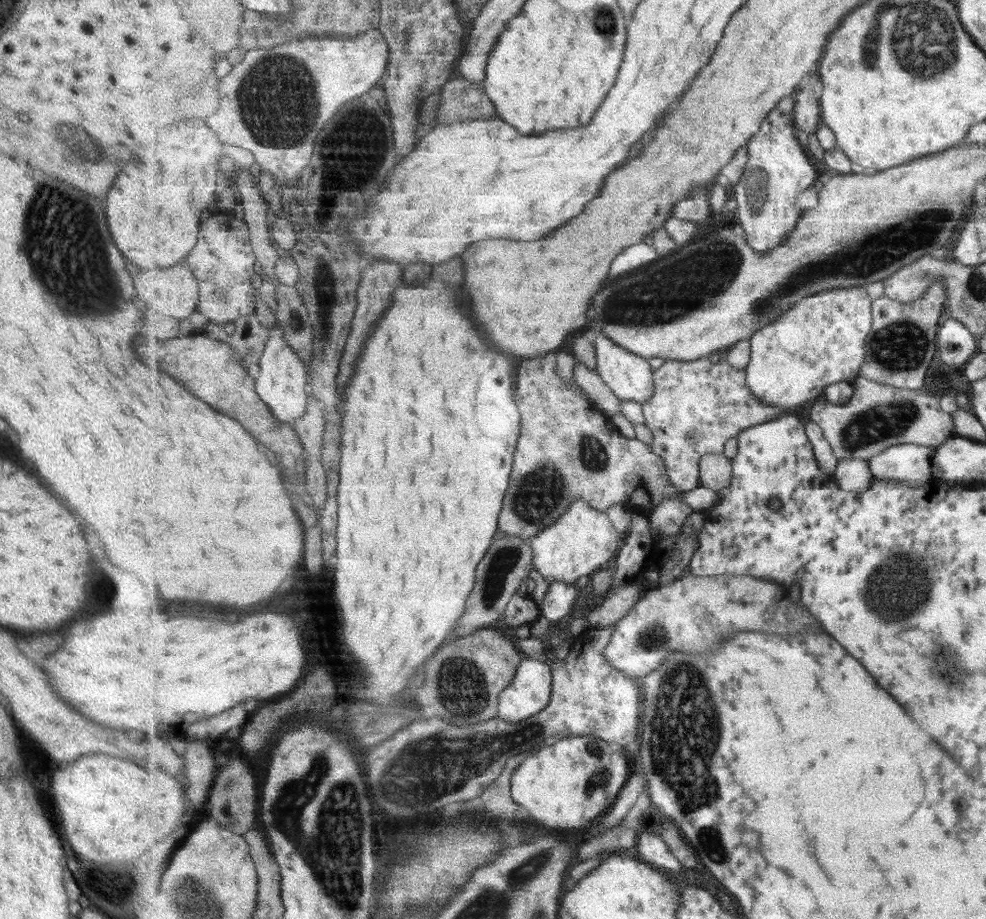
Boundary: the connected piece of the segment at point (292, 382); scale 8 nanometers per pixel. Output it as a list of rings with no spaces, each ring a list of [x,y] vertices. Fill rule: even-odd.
[[[277,319],[275,328],[270,329],[270,339],[260,362],[260,372],[256,379],[258,395],[265,404],[270,405],[270,409],[279,420],[294,424],[295,420],[305,416],[308,411],[310,399],[307,392],[308,379],[306,364],[285,340],[284,330]]]

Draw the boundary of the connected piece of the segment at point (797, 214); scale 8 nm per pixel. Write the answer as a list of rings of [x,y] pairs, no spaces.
[[[775,109],[763,121],[761,131],[759,131],[748,142],[749,162],[745,167],[742,179],[739,184],[734,185],[734,196],[737,202],[738,221],[746,232],[746,239],[750,245],[759,253],[765,254],[778,246],[781,246],[786,238],[795,230],[797,223],[801,220],[801,206],[797,202],[797,198],[801,196],[803,188],[815,186],[813,182],[817,181],[817,176],[825,176],[826,174],[817,174],[816,166],[813,166],[814,160],[809,160],[805,156],[804,146],[797,142],[793,130],[793,120],[789,118],[789,114],[785,116],[781,110]]]

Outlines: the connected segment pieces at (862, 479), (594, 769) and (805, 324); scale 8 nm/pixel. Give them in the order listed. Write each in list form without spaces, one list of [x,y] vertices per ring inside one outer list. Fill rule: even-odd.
[[[844,458],[838,462],[834,480],[842,489],[863,493],[872,487],[873,474],[869,470],[869,461],[862,458]]]
[[[591,735],[571,736],[558,739],[555,744],[544,743],[522,762],[512,776],[512,797],[524,810],[529,811],[539,824],[547,828],[590,832],[594,831],[599,819],[618,801],[630,777],[627,755],[617,754],[606,740]]]
[[[866,285],[824,290],[799,300],[781,318],[750,338],[752,357],[746,373],[751,392],[763,402],[797,411],[822,398],[826,388],[832,384],[854,382],[860,377],[866,359],[866,340],[874,324],[873,304],[874,299]]]

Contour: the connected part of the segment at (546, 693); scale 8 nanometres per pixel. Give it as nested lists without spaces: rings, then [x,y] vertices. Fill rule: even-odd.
[[[524,656],[513,682],[500,695],[498,717],[519,723],[541,712],[550,702],[551,680],[549,662]]]

